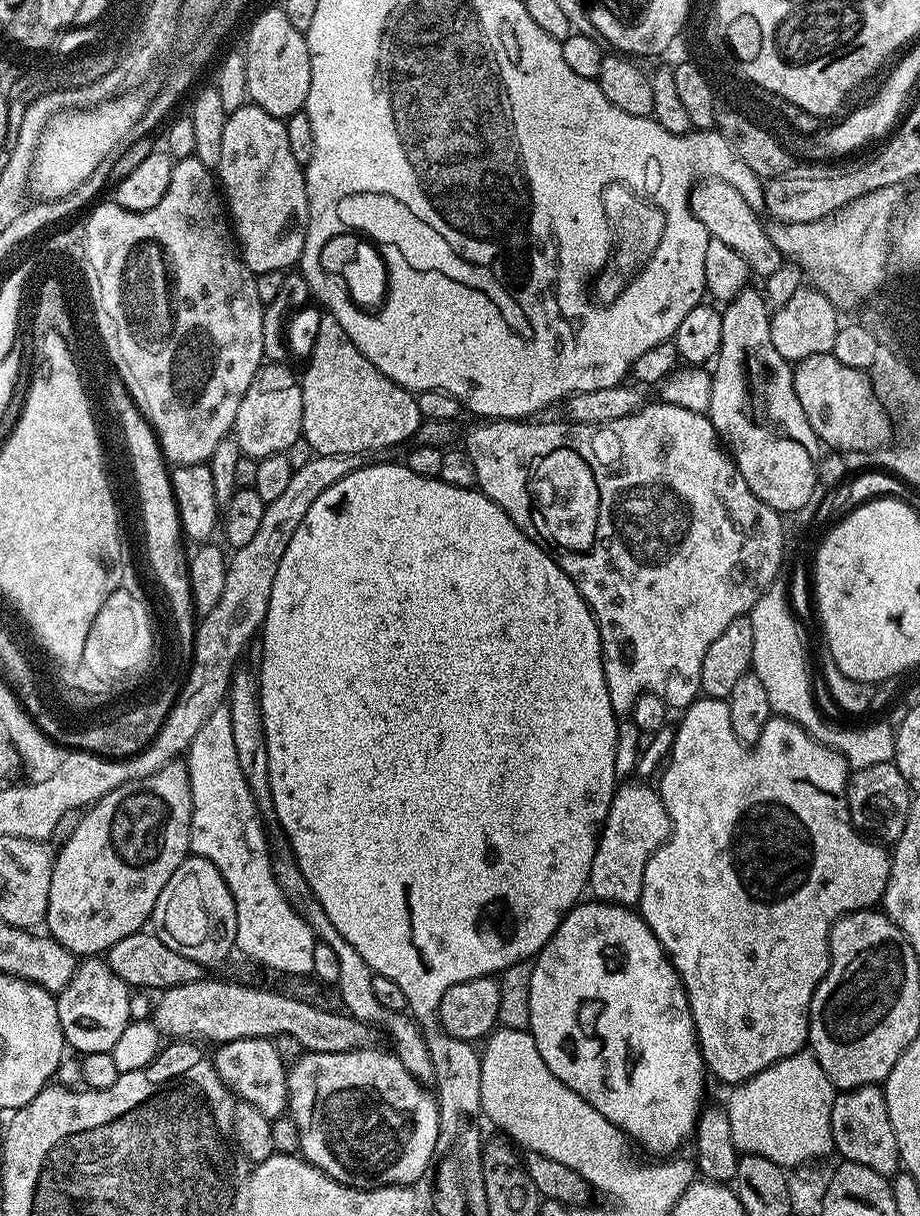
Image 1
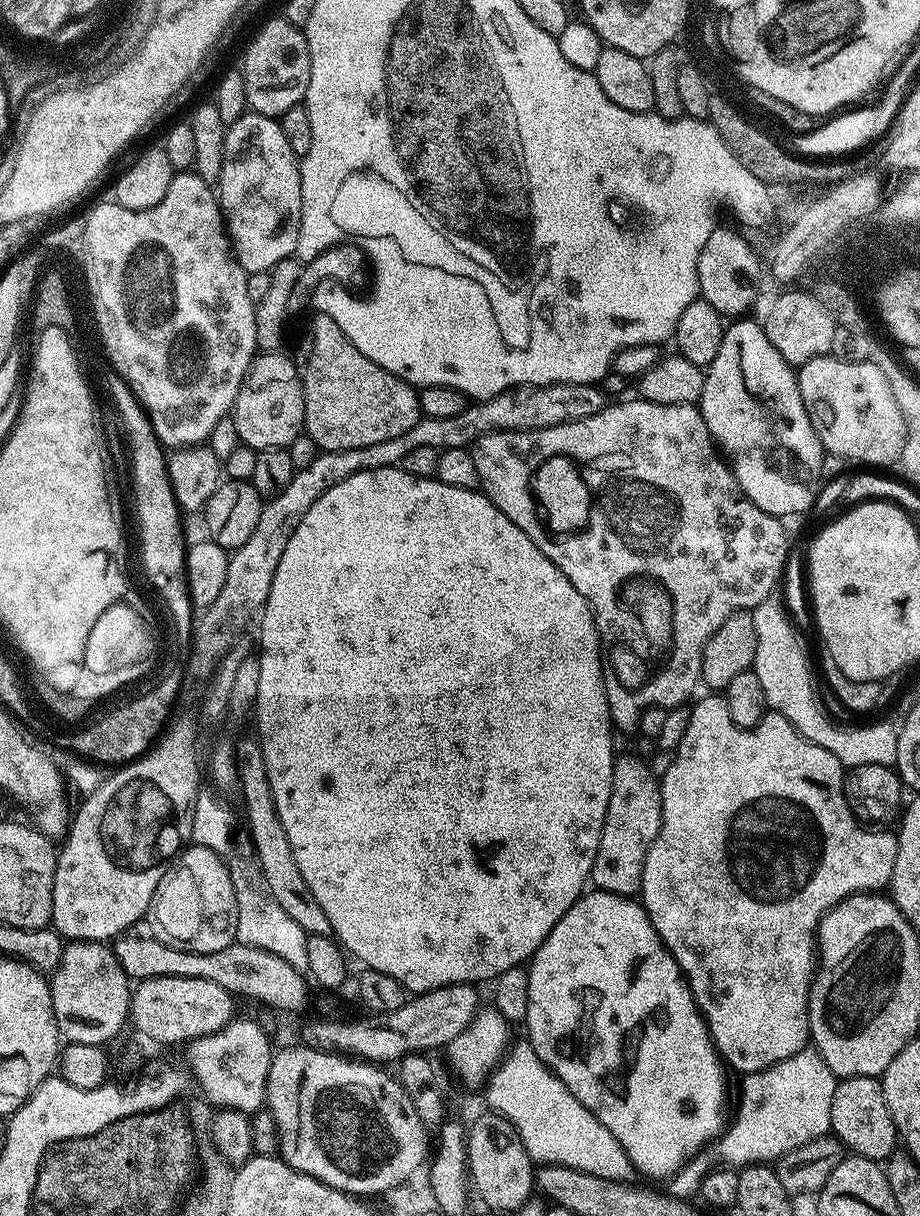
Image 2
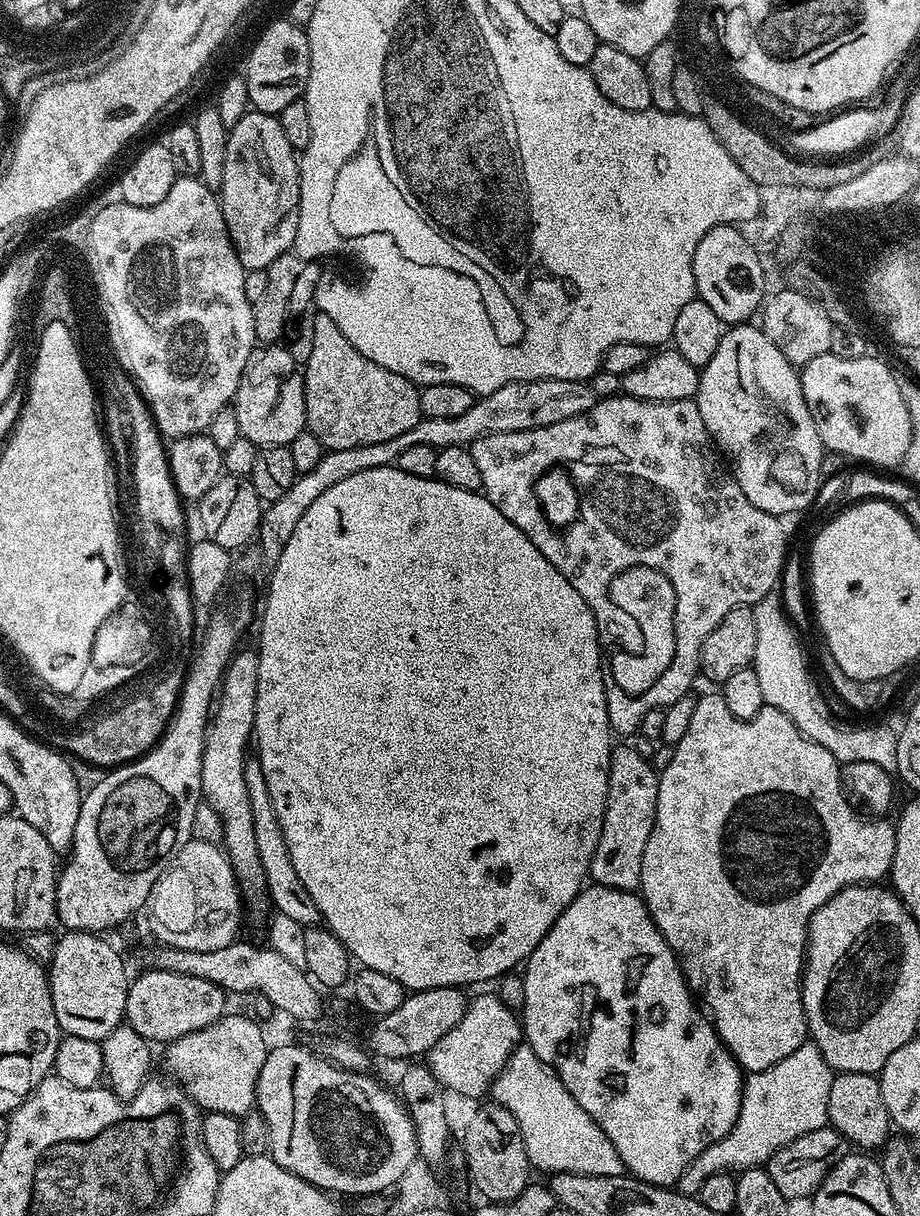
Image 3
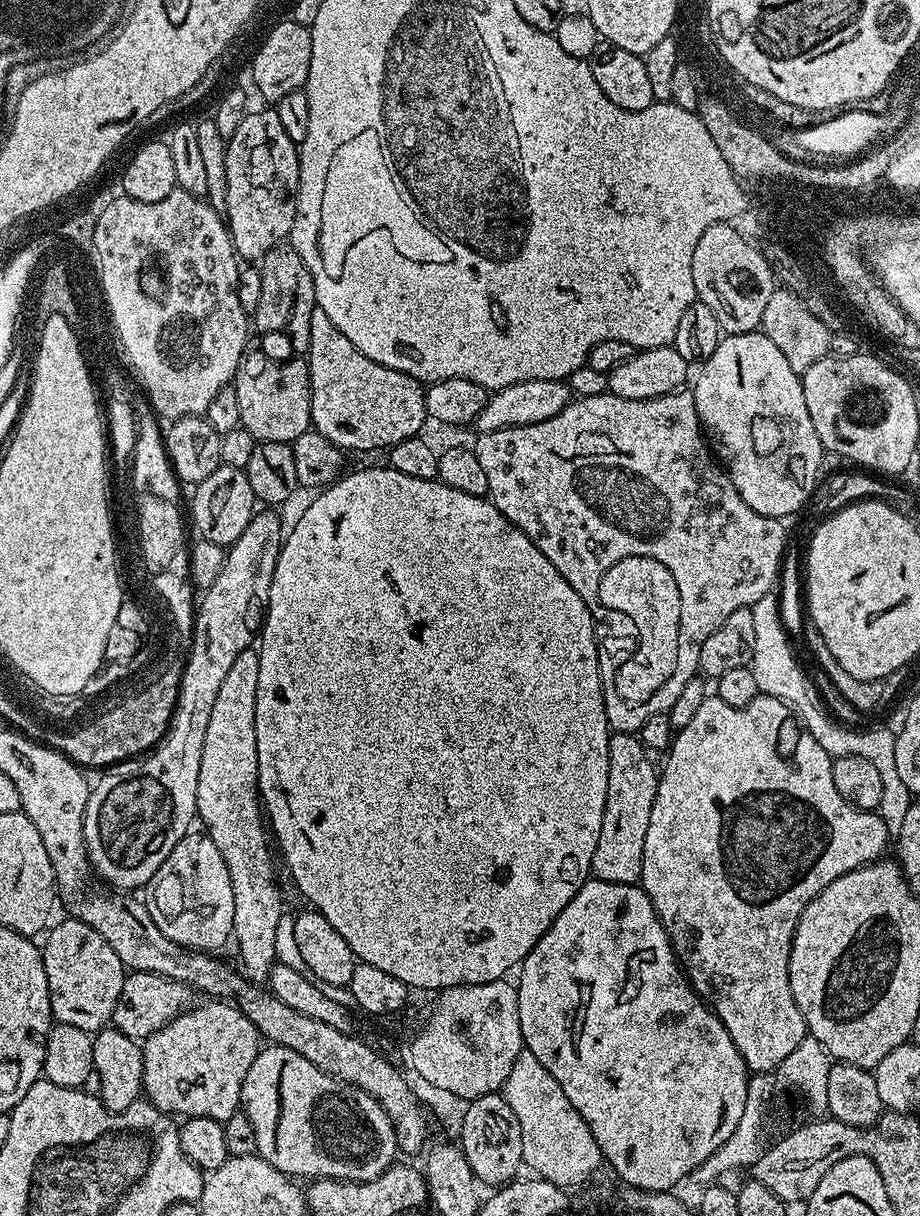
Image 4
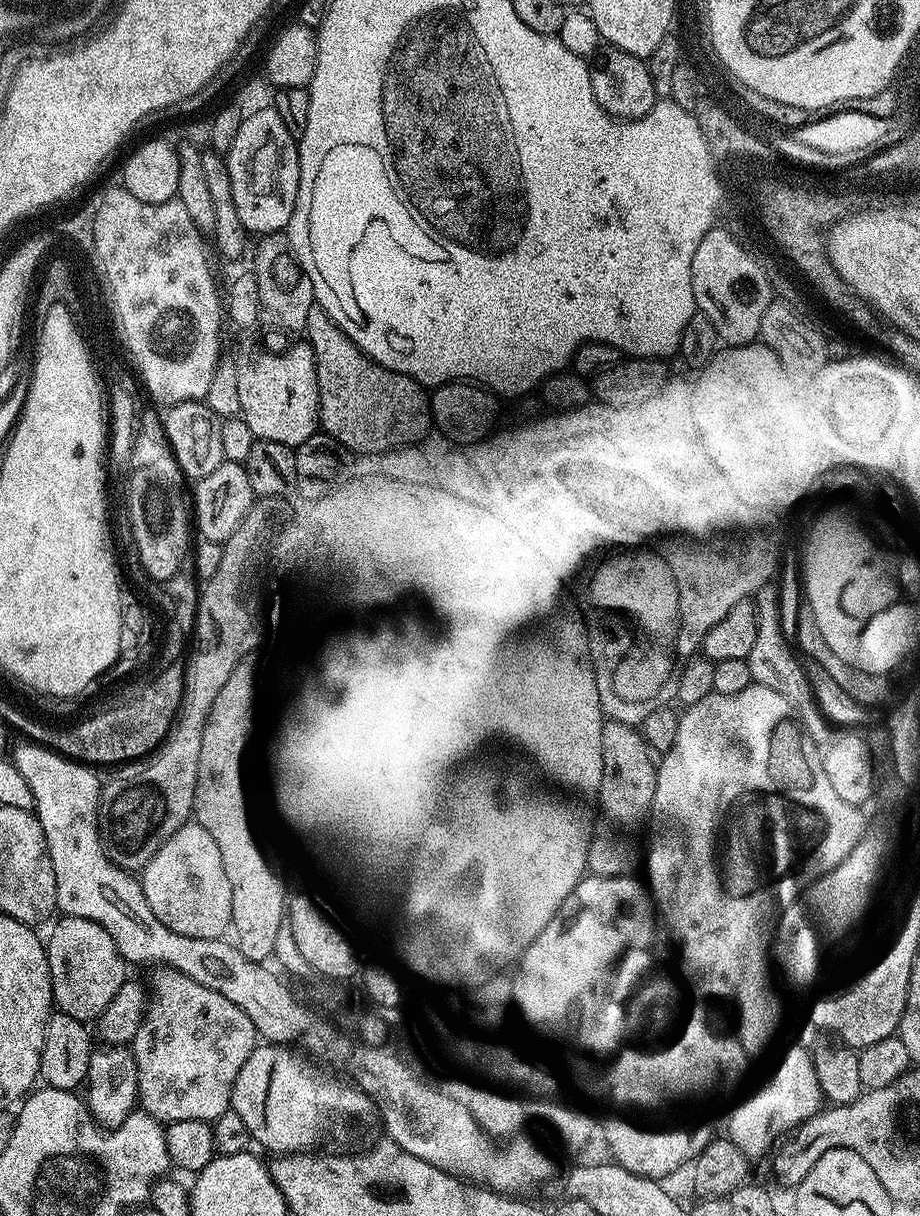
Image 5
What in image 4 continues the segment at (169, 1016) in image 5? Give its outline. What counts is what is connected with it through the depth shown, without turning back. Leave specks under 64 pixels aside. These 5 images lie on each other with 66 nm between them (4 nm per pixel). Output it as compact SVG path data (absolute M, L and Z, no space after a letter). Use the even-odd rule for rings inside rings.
M197 1003L175 1016L162 1030L152 1032L143 1041L143 1095L158 1110L177 1117L201 1116L223 1122L240 1108L242 1082L246 1082L246 1072L254 1066L262 1037L235 1004L204 1003L208 1004Z

